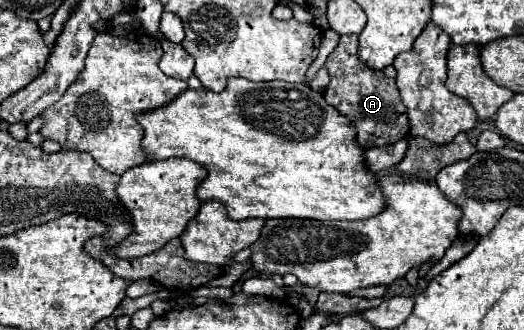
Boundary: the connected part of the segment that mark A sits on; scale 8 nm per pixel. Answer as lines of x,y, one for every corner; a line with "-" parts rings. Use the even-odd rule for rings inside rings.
342,35
338,47
326,61
330,73
330,85
324,91
324,99
336,107
342,115
354,121
358,129
358,143
364,149
396,143
408,135
408,115
400,99
394,79
388,79
382,71
366,67
358,59
358,35

